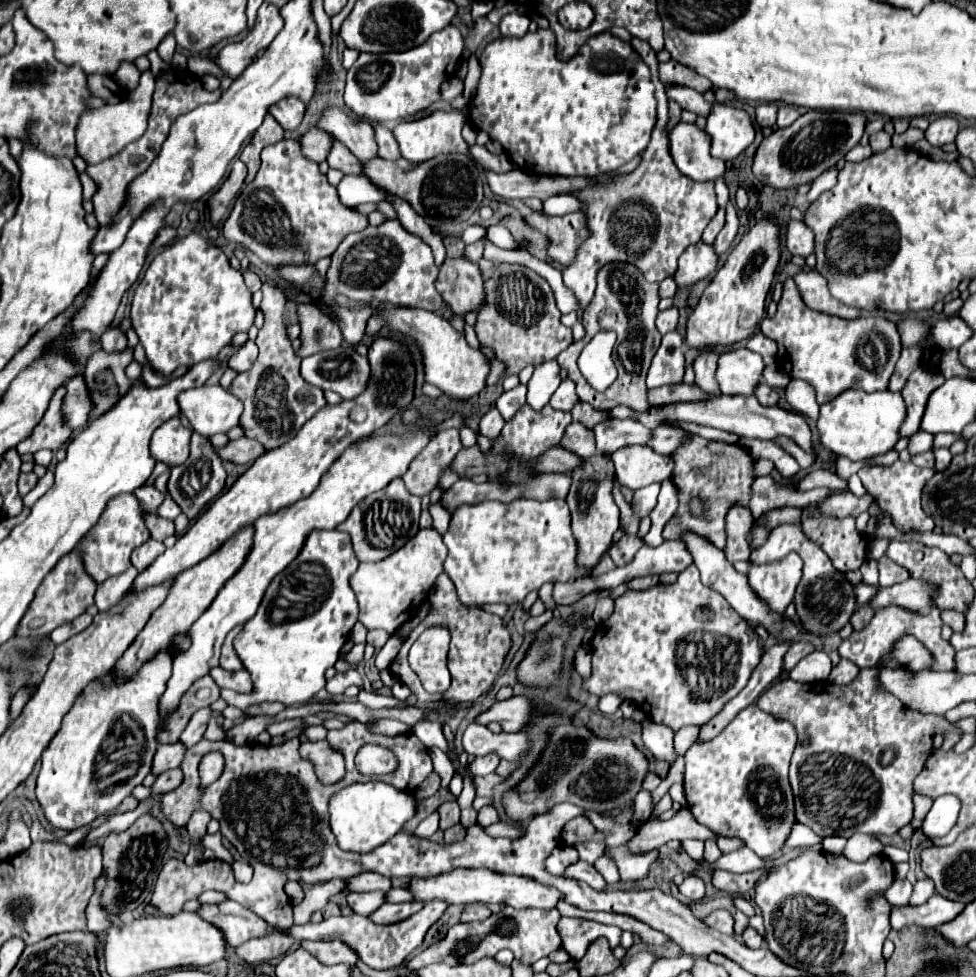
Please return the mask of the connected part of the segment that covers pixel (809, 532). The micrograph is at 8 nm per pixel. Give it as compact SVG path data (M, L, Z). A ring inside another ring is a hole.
M816 504L802 508L802 528L806 536L828 554L836 570L858 570L866 560L866 538L856 530L856 520L810 516L810 508L816 508Z

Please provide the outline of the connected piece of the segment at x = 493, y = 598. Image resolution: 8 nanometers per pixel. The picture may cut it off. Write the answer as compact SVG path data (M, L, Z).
M482 500L476 504L462 504L452 512L452 520L448 530L442 534L442 540L448 548L448 556L444 560L444 572L456 586L458 600L466 608L484 606L484 604L520 604L528 592L538 590L544 582L570 582L582 576L590 576L594 568L582 568L576 562L578 546L570 528L570 510L564 500L514 500L510 504L502 504L496 500Z

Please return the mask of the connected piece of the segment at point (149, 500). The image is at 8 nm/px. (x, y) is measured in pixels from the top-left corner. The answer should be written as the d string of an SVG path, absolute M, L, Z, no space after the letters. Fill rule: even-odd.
M144 484L144 486L138 488L134 494L138 496L140 504L142 504L148 512L156 512L156 508L158 508L158 506L162 504L162 500L164 500L164 494L162 494L160 490L156 490L154 486L150 486L150 484Z

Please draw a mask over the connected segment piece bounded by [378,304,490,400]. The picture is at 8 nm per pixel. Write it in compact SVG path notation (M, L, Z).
M392 304L382 306L378 314L384 314L388 318L388 326L392 330L404 334L406 340L414 340L422 348L428 384L438 386L444 394L458 400L468 400L486 386L486 378L490 372L488 358L480 350L470 348L468 342L464 340L464 334L452 328L452 324L446 322L442 316L428 310L418 310L418 308L414 310L414 308L392 306Z

